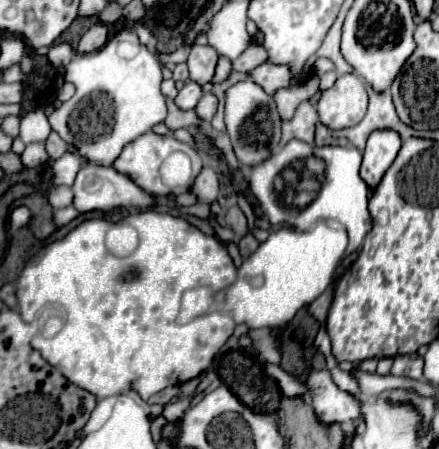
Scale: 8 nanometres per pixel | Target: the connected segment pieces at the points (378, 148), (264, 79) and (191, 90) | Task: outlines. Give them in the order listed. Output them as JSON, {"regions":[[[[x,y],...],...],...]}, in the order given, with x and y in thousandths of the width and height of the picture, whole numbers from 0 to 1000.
{"regions":[[[[856,290],[834,321],[820,392],[838,410],[838,419],[856,419],[875,392],[875,383],[897,361],[907,334],[911,334],[911,303],[893,290]]],[[[597,143],[588,147],[583,156],[569,160],[579,183],[592,187],[610,209],[624,209],[633,196],[656,196],[661,183],[656,183],[656,151],[651,147],[629,147],[629,143]]],[[[428,183],[428,187],[405,205],[405,214],[396,218],[396,232],[401,232],[410,245],[442,245],[456,218],[460,218],[460,196],[456,196],[446,183]]]]}

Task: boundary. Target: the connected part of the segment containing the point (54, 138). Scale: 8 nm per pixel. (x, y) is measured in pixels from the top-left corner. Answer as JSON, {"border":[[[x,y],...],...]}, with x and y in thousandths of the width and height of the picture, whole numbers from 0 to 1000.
{"border":[[[114,294],[109,312],[105,312],[105,334],[109,334],[109,343],[114,343],[118,352],[141,347],[146,339],[173,339],[173,330],[169,330],[169,325],[155,325],[128,294]]]}

